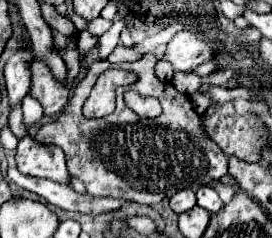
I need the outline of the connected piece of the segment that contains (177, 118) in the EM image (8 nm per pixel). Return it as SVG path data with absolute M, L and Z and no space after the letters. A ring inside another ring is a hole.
M145 53L139 61L131 63L131 67L127 65L127 69L133 69L139 75L133 89L159 99L163 113L157 119L137 117L121 99L117 99L117 109L111 115L103 119L85 119L81 107L97 77L111 67L109 61L95 61L87 77L77 83L69 105L55 119L37 129L35 139L39 143L61 147L67 159L69 175L79 177L85 183L87 193L95 197L115 197L155 205L181 189L195 191L197 187L209 185L227 175L227 155L213 145L213 141L201 135L201 117L193 111L189 97L177 93L169 81L159 81L153 75L155 63L155 53ZM129 153L137 155L129 157Z

